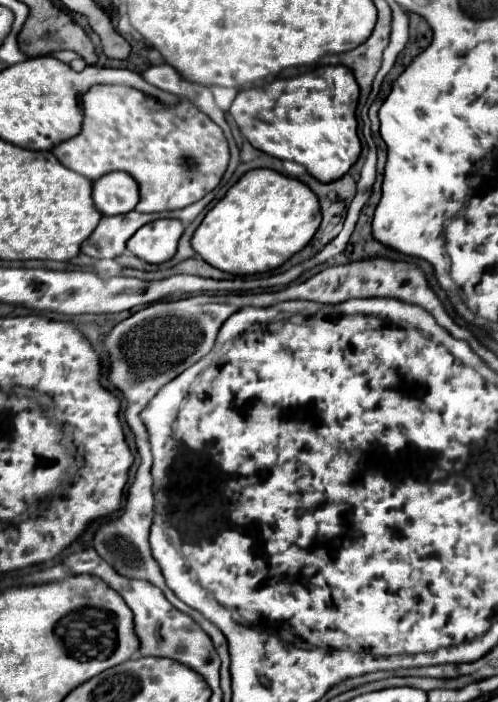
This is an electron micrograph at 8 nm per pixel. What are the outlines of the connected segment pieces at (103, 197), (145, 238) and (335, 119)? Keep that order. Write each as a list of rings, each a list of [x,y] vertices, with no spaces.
[[[111,172],[93,182],[93,202],[103,216],[127,214],[139,202],[137,182],[125,172]]]
[[[161,218],[139,228],[137,234],[127,242],[127,250],[149,262],[161,264],[175,256],[177,242],[183,234],[183,222],[175,218]]]
[[[341,64],[317,66],[293,78],[241,90],[229,112],[257,150],[305,166],[319,182],[335,182],[349,172],[361,154],[355,116],[357,100],[359,86],[349,68]]]

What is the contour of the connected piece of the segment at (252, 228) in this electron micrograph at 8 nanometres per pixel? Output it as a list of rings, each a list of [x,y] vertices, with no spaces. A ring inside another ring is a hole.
[[[257,168],[249,170],[207,212],[191,238],[191,246],[213,268],[235,276],[251,276],[285,264],[311,240],[319,222],[317,196],[303,182]]]

